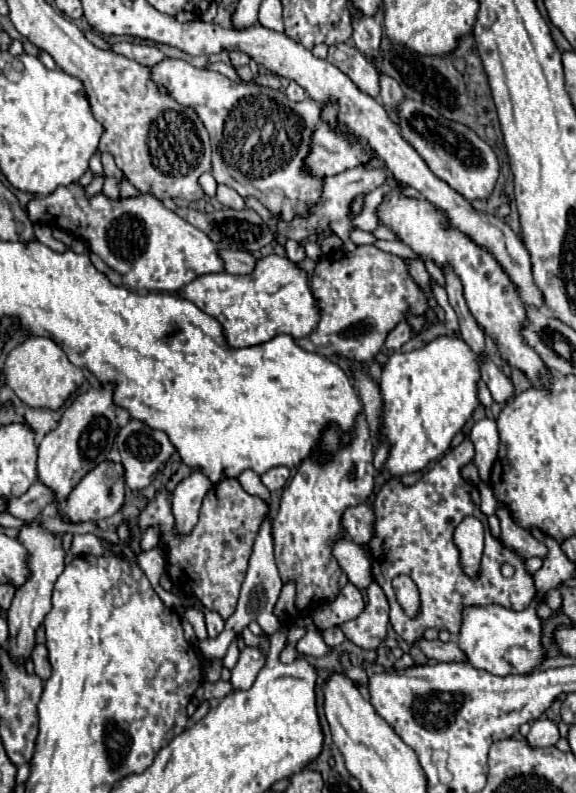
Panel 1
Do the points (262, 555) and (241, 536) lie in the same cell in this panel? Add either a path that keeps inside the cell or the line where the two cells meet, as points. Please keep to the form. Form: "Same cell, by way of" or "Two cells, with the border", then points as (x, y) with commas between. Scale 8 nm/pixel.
Two cells, with the border (224, 621), (227, 621), (237, 609), (254, 541), (259, 533), (263, 518), (268, 515)

